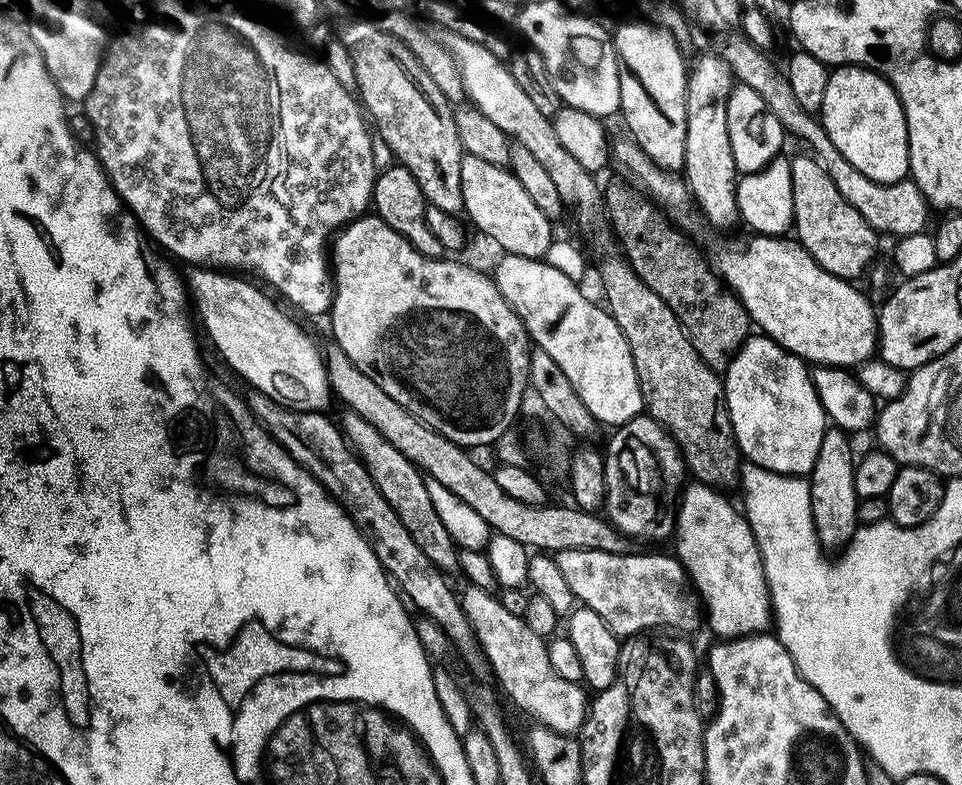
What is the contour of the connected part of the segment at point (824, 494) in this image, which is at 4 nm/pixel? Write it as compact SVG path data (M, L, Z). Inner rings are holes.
M832 426L825 431L818 456L810 473L806 496L812 506L812 520L816 523L816 537L825 549L831 550L839 544L847 545L858 527L856 519L856 488L852 444L841 429Z

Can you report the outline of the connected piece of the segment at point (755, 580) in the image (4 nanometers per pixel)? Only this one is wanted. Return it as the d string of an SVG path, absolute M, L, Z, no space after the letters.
M692 482L692 485L690 484L691 483L683 489L682 495L678 500L676 526L674 529L674 541L676 540L674 555L676 559L680 561L680 565L684 568L685 572L687 572L688 579L693 589L698 593L703 607L706 609L706 624L709 624L709 626L712 627L712 632L716 635L716 638L735 638L738 636L754 636L767 633L774 613L772 610L772 602L768 599L768 583L764 577L764 563L760 560L760 551L756 545L756 539L752 533L751 526L749 526L747 519L745 519L745 517L738 511L737 505L735 508L735 506L724 497L727 495L725 495L723 491L710 488L707 484L701 484L699 482Z

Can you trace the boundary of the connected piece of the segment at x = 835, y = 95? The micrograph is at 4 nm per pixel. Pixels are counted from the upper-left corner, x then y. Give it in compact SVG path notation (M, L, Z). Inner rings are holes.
M840 66L829 71L826 82L826 94L822 94L822 106L818 119L824 125L826 134L830 134L830 142L838 146L838 154L854 166L866 178L883 184L893 184L905 179L908 171L908 123L902 102L895 90L888 85L883 76L859 66Z

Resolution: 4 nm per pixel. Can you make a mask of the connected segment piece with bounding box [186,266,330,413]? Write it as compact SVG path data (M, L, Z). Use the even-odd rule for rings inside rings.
M200 266L189 272L192 273L186 276L186 288L194 305L195 315L198 320L200 315L200 320L204 323L213 346L220 351L221 358L246 383L253 384L262 395L269 396L276 404L281 404L281 409L323 413L328 404L328 396L330 400L325 357L316 349L315 342L267 296L269 293L263 287L255 288L251 279L241 278L224 270L211 270Z

